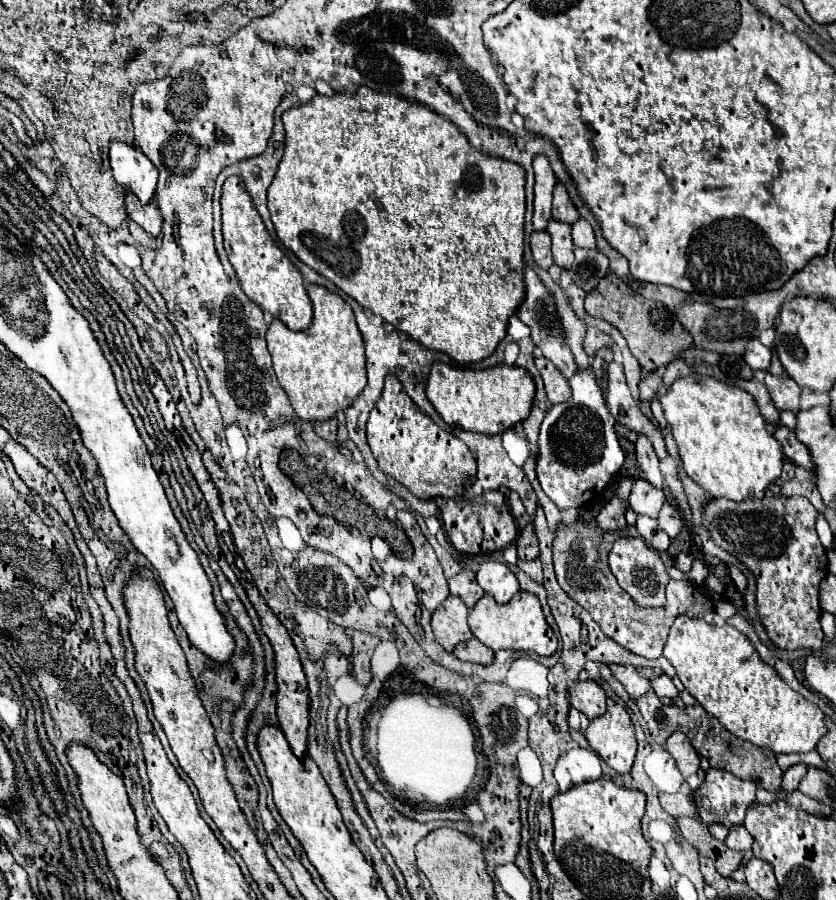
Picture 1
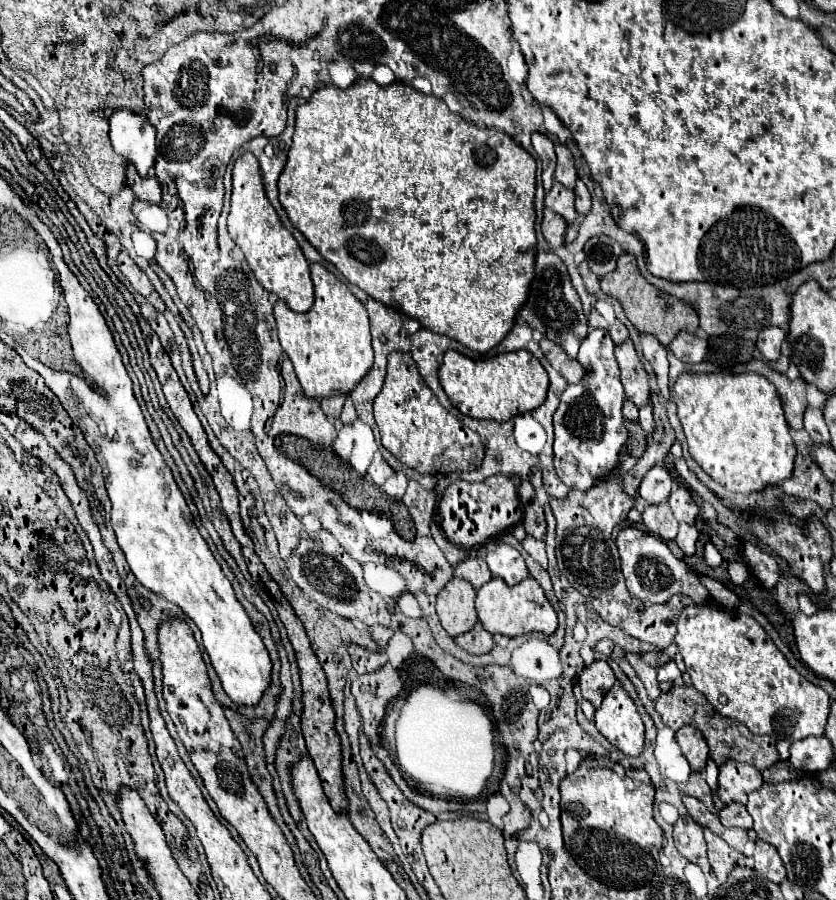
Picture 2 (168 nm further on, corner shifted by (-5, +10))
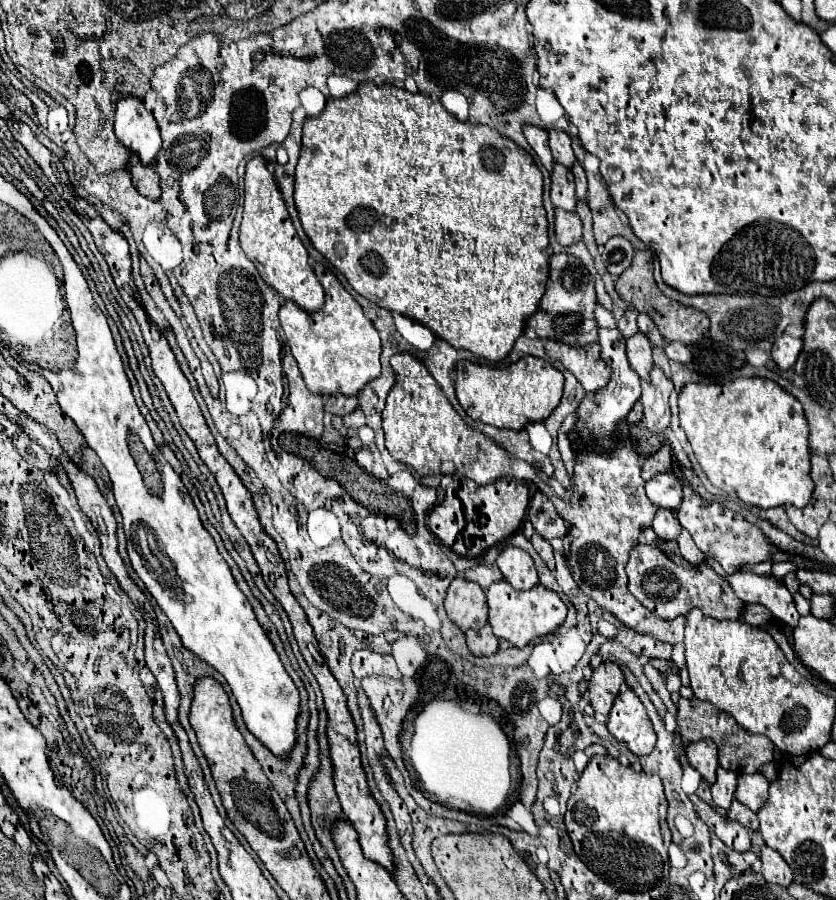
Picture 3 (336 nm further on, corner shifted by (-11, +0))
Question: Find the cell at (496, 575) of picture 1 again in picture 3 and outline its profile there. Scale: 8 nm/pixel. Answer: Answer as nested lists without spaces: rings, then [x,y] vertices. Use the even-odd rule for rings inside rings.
[[[506,547],[500,551],[496,565],[500,567],[504,579],[514,589],[532,589],[538,585],[538,573],[532,557],[520,547]]]

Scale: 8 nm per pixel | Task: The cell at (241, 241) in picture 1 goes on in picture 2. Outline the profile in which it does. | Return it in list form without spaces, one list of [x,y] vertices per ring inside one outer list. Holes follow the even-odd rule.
[[[242,153],[232,171],[232,199],[230,199],[230,215],[228,215],[228,233],[232,241],[244,251],[246,261],[256,275],[258,283],[268,291],[282,299],[294,313],[304,313],[314,303],[314,285],[310,279],[310,265],[298,247],[296,239],[290,231],[280,223],[274,207],[270,205],[260,177],[260,167],[254,155]]]

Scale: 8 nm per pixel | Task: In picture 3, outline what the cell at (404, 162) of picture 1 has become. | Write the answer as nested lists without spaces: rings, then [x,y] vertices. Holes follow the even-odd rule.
[[[360,83],[354,93],[342,99],[328,99],[326,109],[320,115],[308,117],[304,121],[302,153],[296,165],[294,201],[302,227],[312,245],[346,275],[354,291],[388,311],[396,311],[414,321],[420,321],[432,329],[434,335],[448,341],[456,349],[472,351],[490,361],[504,359],[514,347],[514,341],[522,335],[528,317],[536,311],[546,291],[550,267],[550,255],[546,253],[550,245],[548,219],[542,205],[542,173],[536,167],[532,155],[488,125],[458,121],[442,107],[440,101],[432,101],[422,93],[408,93],[394,85],[378,87],[374,83]]]

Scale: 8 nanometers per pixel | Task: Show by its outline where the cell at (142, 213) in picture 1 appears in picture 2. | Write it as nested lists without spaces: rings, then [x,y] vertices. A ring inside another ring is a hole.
[[[128,165],[126,185],[134,191],[136,199],[146,201],[146,203],[152,203],[152,205],[160,205],[160,201],[162,201],[162,189],[160,189],[160,183],[158,183],[156,177],[142,179],[138,175],[138,171],[134,169],[134,165]]]

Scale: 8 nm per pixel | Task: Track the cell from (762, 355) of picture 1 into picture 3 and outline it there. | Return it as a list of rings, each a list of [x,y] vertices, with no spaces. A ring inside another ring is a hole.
[[[782,335],[780,339],[776,339],[774,347],[772,347],[772,359],[778,365],[780,371],[788,371],[794,367],[800,351],[802,351],[802,339],[790,337],[790,335]]]

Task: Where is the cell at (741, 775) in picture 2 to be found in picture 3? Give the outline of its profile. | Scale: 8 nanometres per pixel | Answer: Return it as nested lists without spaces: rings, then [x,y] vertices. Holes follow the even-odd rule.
[[[740,775],[736,799],[752,811],[758,811],[768,801],[768,781],[764,775]]]

